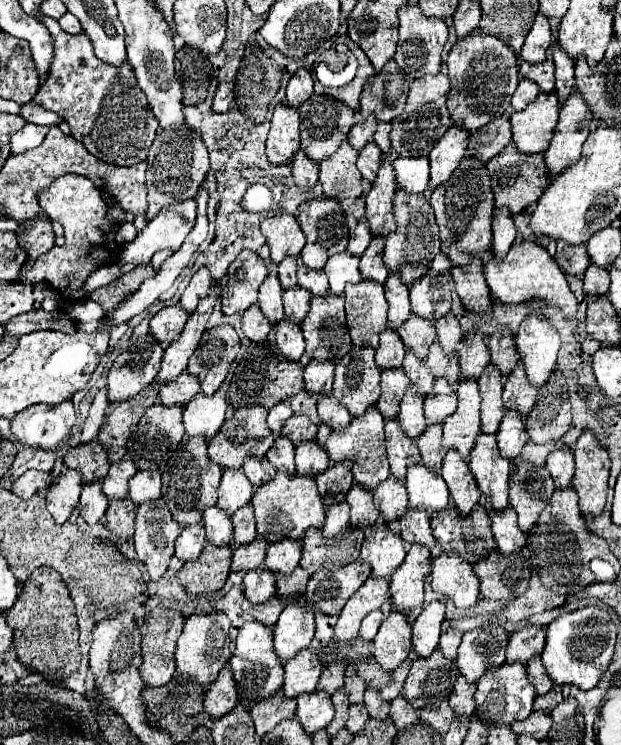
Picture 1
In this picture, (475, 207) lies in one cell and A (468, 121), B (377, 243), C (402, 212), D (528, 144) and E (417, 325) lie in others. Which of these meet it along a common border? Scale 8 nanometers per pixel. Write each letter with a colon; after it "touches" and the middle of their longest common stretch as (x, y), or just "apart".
A: apart
B: apart
C: touches (435, 221)
D: apart
E: apart

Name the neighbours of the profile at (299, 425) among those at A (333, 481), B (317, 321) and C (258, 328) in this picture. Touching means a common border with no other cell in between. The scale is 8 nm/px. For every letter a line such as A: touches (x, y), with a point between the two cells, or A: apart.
A: apart
B: apart
C: apart

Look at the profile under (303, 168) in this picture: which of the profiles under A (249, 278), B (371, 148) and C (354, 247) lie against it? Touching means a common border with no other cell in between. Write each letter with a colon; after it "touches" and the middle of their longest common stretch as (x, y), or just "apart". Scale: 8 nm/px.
A: apart
B: apart
C: apart

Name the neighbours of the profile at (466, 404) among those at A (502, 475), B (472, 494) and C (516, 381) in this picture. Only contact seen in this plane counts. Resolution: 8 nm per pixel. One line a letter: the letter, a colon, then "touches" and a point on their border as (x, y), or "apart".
A: touches (473, 445)
B: touches (457, 452)
C: apart

